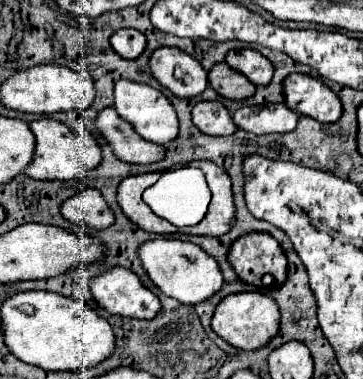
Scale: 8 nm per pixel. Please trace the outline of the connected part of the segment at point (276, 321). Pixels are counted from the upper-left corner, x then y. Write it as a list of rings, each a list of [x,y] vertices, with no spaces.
[[[240,292],[234,296],[226,296],[212,318],[212,330],[224,338],[230,346],[238,348],[238,350],[258,350],[262,346],[266,346],[280,328],[280,312],[278,312],[278,304],[274,304],[274,300],[266,294],[260,292]]]

